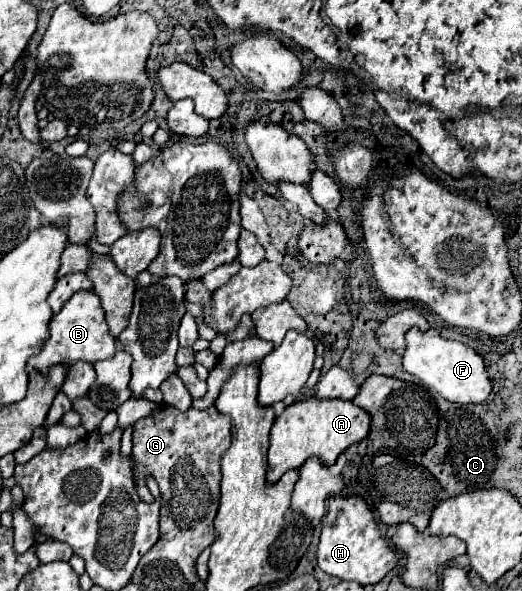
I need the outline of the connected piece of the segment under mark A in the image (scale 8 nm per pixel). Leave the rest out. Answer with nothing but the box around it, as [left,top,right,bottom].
[268,397,370,483]

